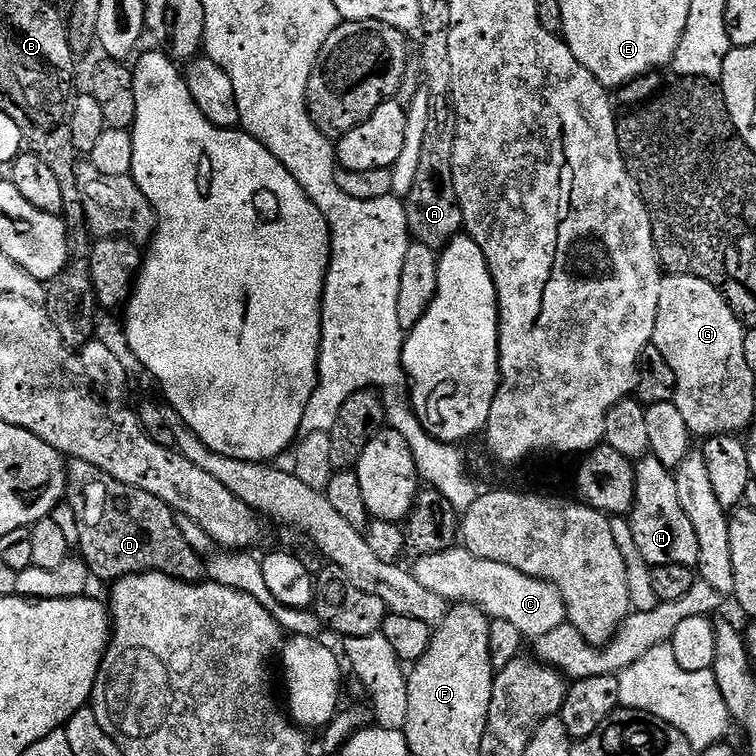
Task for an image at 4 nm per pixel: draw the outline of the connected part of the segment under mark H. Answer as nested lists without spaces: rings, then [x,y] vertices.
[[[650,454],[641,456],[636,464],[636,507],[630,513],[630,523],[638,551],[653,568],[667,564],[696,568],[698,534],[694,534],[694,525],[686,518],[686,510],[682,510],[673,469],[662,466],[662,462]]]

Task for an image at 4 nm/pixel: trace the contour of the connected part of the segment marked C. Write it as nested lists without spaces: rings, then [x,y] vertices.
[[[462,546],[419,557],[415,563],[410,570],[414,578],[422,582],[422,586],[434,590],[434,594],[442,594],[446,601],[478,606],[492,620],[513,623],[525,638],[550,634],[550,630],[558,630],[558,626],[567,621],[568,611],[564,599],[553,584],[530,578],[530,574],[522,574],[522,570],[514,570],[514,566],[502,566],[502,562],[474,558],[474,554]]]

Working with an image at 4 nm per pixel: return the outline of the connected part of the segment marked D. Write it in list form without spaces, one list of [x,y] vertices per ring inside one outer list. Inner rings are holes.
[[[69,459],[68,490],[66,502],[77,512],[77,526],[81,542],[79,555],[88,566],[93,577],[107,582],[115,582],[121,576],[137,576],[139,572],[161,572],[172,576],[175,580],[200,582],[206,576],[206,560],[201,553],[192,549],[190,542],[182,538],[182,530],[177,513],[162,498],[154,498],[154,494],[146,494],[146,490],[138,490],[134,486],[126,486],[126,482],[118,482],[118,478],[110,478],[90,462]]]

